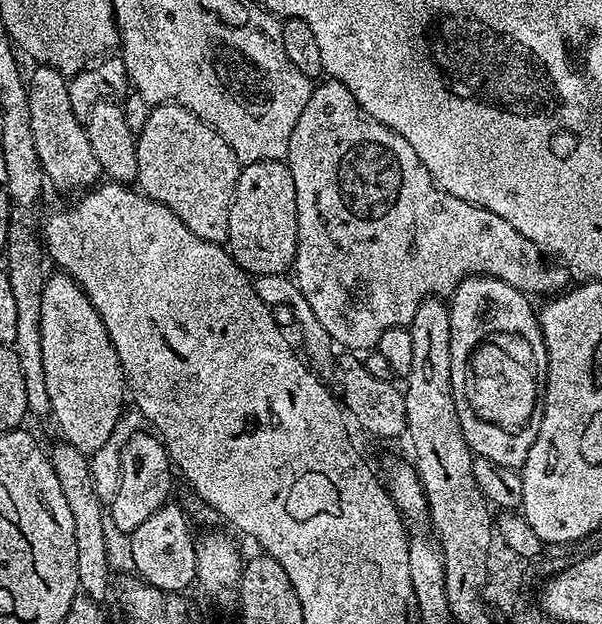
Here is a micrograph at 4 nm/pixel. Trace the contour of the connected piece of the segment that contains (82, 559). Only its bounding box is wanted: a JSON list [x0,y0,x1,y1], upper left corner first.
[48,443,109,602]

